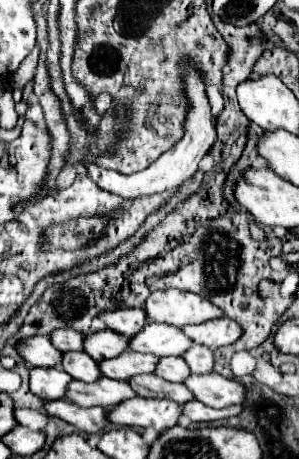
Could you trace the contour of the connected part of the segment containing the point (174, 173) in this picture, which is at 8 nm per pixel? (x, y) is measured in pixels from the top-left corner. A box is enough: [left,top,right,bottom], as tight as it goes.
[88,57,216,197]

